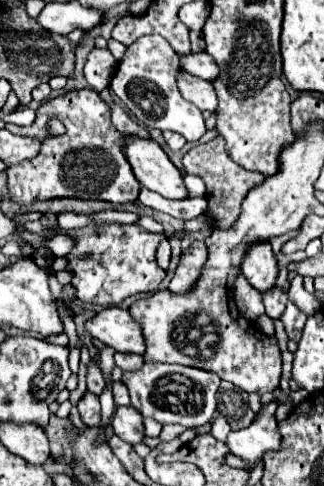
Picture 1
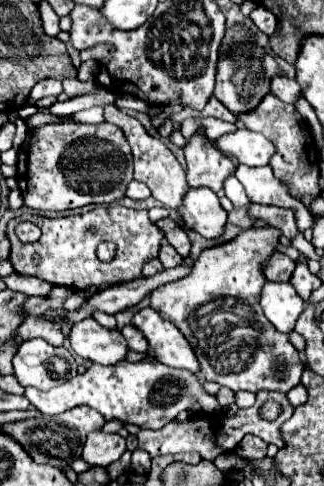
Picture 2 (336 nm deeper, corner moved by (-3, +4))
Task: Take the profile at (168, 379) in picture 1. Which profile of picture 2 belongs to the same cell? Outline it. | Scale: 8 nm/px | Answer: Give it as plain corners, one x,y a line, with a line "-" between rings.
147,356
141,362
117,362
113,366
91,364
83,374
77,374
73,380
41,392
37,388
27,388
25,398
45,416
59,416
75,406
91,406
105,416
105,420
117,418
125,424
137,424
141,428
163,428
169,420
183,410
189,410
193,404
199,404
203,412
217,414
221,410
215,396
211,396
197,374
185,368
173,368
157,362

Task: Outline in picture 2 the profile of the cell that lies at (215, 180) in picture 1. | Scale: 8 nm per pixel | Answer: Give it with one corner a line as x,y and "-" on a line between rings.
163,238
161,242
161,250
159,250
159,260
163,262
165,268
173,268
173,266
179,266
183,262
183,258
173,250
173,246
167,244
167,240

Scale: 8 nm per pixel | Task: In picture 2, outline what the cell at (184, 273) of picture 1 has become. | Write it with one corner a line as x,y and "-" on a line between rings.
171,218
159,220
157,226
165,232
165,238
169,240
169,244
171,244
183,258
187,258
189,252
191,252
191,240
189,240
187,232
185,232
181,226
177,226

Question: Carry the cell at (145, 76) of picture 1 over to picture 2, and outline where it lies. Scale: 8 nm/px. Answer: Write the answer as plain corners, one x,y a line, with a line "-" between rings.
237,128
235,132
219,136
215,140
215,146
225,154
235,156
239,164
247,166
265,166
269,164
269,156
273,154
273,144
269,144
265,136
247,128

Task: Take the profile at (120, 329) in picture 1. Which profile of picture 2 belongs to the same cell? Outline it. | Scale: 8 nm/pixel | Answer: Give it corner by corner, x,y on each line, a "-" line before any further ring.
153,308
137,310
131,318
131,324
147,338
149,352
159,362
175,368
187,368
195,374
199,372
197,358
185,336
177,330
175,324
161,318

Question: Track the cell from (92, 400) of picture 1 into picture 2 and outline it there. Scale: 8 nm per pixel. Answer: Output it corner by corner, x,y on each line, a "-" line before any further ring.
71,408
61,416
39,416
31,420
5,424
1,428
5,428
5,432
9,432
37,464
51,464
57,468
65,468
73,460
81,458
85,436
93,430
101,430
103,424
105,418
99,412
93,412
93,408

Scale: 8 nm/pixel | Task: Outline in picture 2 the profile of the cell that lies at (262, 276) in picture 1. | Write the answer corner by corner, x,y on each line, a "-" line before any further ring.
265,282
261,290
261,308
267,320
283,334
289,334
305,302
297,296
289,282

